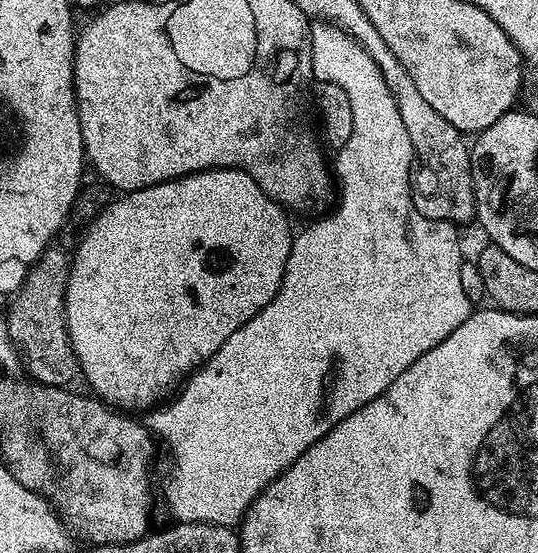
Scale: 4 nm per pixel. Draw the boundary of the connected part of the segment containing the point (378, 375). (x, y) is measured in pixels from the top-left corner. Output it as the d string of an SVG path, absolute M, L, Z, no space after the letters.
M336 25L310 26L309 40L314 76L331 77L332 82L337 83L339 89L344 89L347 98L351 100L351 137L336 152L335 179L339 184L341 204L330 215L315 220L310 227L305 227L302 231L298 230L294 234L283 281L272 301L262 311L255 313L255 317L251 317L247 325L235 329L235 333L231 333L231 337L227 337L227 341L219 345L219 349L209 358L208 363L201 364L180 384L179 390L168 402L154 406L148 412L150 415L149 419L147 418L147 426L150 432L160 442L162 439L169 446L169 472L165 475L165 503L169 506L170 513L174 515L172 518L179 523L214 523L224 527L240 524L245 517L245 510L252 505L257 494L268 483L275 481L275 477L283 474L296 459L303 457L303 453L307 453L307 449L311 449L315 441L319 441L335 425L339 425L343 417L355 413L355 409L367 405L373 399L378 399L393 384L395 377L399 377L399 373L415 365L415 361L419 361L419 357L423 357L427 349L435 349L439 341L455 333L455 329L459 329L459 325L463 325L463 321L467 321L467 317L475 310L467 293L463 293L463 285L459 278L463 256L461 256L461 239L457 236L458 228L444 219L423 217L423 213L419 213L419 209L415 209L413 204L411 172L415 167L415 156L411 137L407 135L407 125L403 125L403 117L399 115L395 97L379 65L375 65L375 61L366 53L363 45L359 45L346 31L339 29Z

